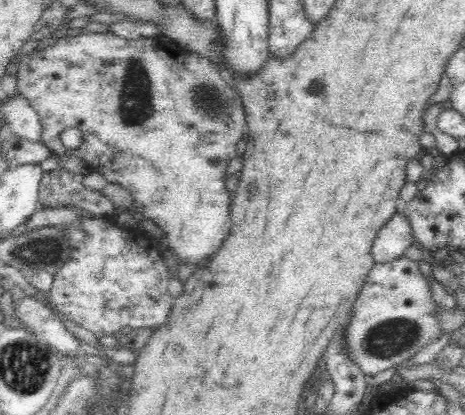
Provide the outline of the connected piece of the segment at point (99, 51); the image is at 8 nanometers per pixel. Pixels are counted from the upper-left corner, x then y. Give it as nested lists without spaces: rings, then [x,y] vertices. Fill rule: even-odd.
[[[90,32],[88,34],[80,33],[77,36],[67,34],[44,50],[33,49],[28,56],[21,58],[17,78],[17,93],[26,98],[38,114],[42,126],[40,142],[52,152],[81,158],[84,162],[87,162],[92,171],[102,174],[107,182],[119,184],[135,201],[135,211],[141,212],[144,218],[150,218],[162,229],[162,239],[177,259],[187,264],[194,264],[195,267],[205,267],[206,263],[204,262],[207,262],[220,248],[232,226],[230,218],[232,195],[225,187],[225,172],[230,161],[236,157],[236,144],[246,134],[245,108],[234,85],[231,72],[220,70],[208,59],[198,54],[188,53],[162,37],[140,37],[128,40],[110,32]],[[68,128],[78,128],[84,133],[84,140],[76,149],[65,147],[60,141],[60,134]]]

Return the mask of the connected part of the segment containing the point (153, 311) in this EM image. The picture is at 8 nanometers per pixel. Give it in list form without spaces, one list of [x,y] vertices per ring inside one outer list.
[[[78,210],[83,214],[81,224],[60,226],[66,243],[72,249],[70,260],[52,274],[52,288],[49,290],[51,302],[72,322],[96,335],[98,340],[104,336],[119,335],[124,326],[130,326],[132,330],[162,326],[170,314],[175,298],[168,290],[171,278],[158,248],[154,248],[152,242],[144,238],[144,234],[128,232],[115,223],[107,222],[104,216],[96,217],[85,210]]]

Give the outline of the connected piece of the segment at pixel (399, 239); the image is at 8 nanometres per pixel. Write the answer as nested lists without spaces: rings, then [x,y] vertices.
[[[396,212],[378,231],[371,255],[376,263],[382,264],[402,256],[414,244],[410,223],[402,213]]]

